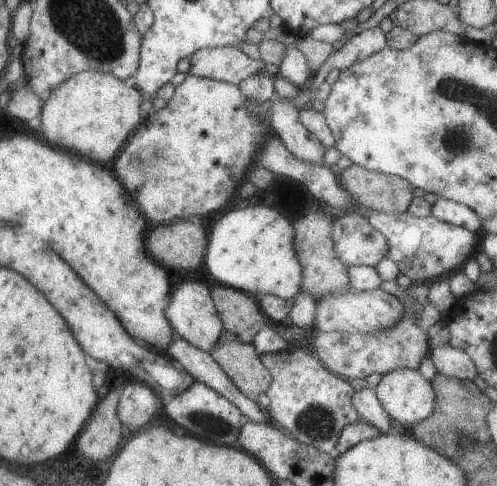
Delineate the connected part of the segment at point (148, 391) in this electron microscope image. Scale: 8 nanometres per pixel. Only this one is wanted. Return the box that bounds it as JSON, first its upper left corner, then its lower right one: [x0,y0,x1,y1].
[118,382,160,432]

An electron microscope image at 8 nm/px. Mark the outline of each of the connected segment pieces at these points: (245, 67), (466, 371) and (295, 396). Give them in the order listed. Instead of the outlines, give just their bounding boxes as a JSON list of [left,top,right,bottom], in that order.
[[189,46,266,85],[430,344,479,380],[260,348,360,458]]

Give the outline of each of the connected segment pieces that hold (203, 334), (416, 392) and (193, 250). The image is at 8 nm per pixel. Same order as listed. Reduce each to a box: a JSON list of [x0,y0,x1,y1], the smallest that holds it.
[[165,280,225,353],[374,370,436,427],[144,216,208,273]]

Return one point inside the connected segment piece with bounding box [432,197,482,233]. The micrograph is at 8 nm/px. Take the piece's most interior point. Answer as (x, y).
(454, 213)

